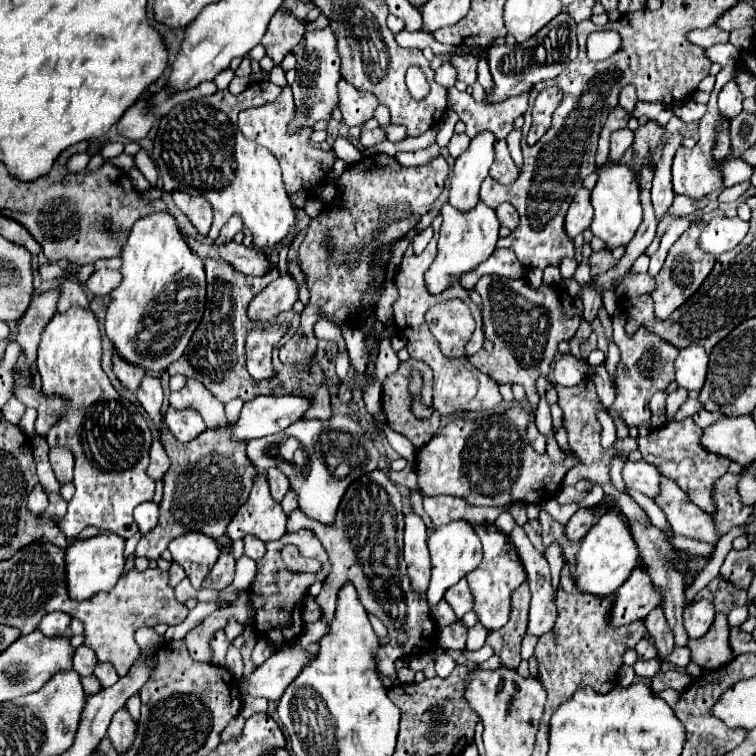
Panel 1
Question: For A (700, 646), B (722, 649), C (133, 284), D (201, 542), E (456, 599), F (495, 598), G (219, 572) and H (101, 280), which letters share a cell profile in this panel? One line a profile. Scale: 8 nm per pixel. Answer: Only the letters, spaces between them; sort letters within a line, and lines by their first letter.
A B
C
D
E
F
G
H

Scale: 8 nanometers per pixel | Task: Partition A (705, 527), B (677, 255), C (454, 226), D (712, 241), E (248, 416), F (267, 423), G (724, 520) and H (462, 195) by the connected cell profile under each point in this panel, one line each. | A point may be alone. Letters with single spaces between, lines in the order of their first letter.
A
B
C
D
E F
G
H

